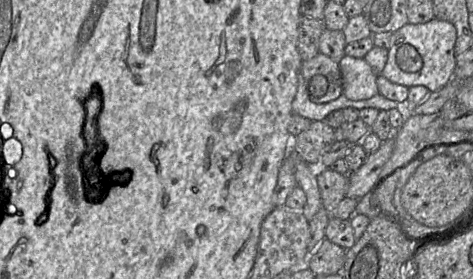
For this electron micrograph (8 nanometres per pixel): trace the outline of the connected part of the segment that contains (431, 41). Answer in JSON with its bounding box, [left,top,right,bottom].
[381,18,456,92]

